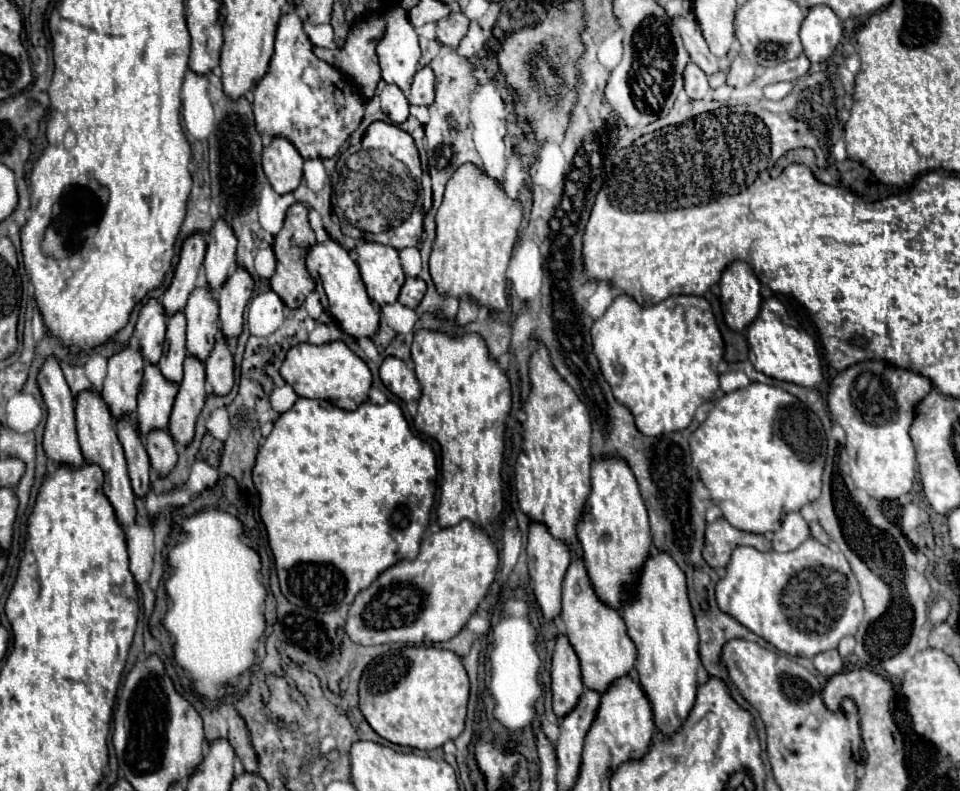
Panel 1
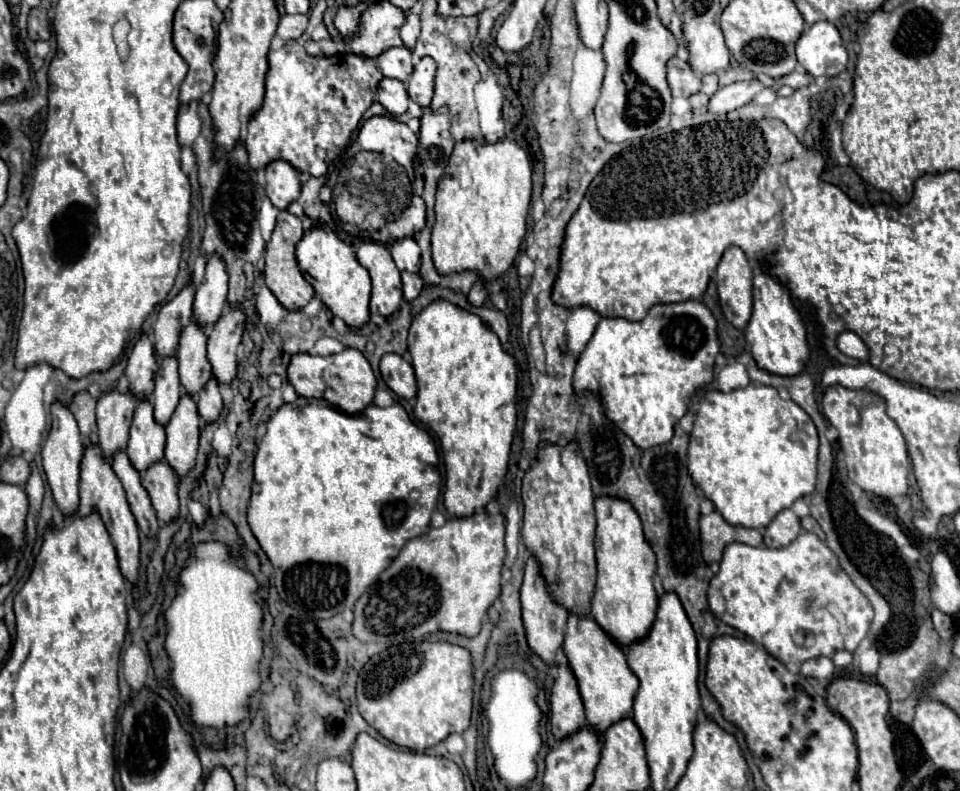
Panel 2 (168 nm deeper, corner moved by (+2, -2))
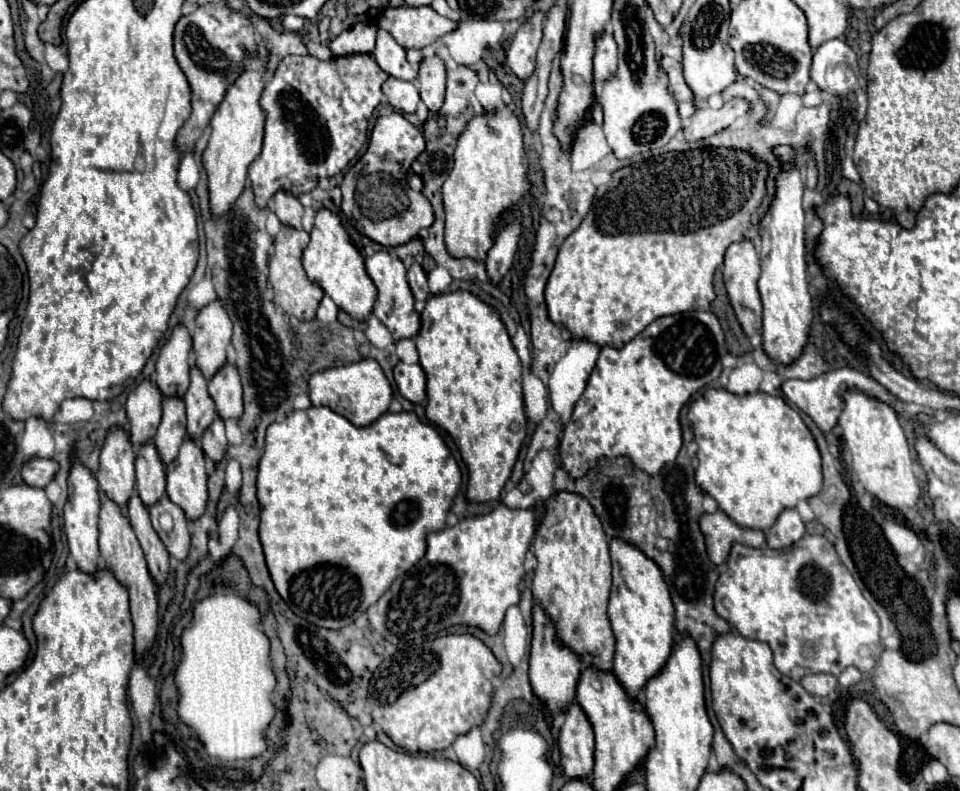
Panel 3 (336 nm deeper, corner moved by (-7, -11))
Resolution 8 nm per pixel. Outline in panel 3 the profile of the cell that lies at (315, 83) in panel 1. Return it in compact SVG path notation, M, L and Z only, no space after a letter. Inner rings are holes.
M287 55L273 79L267 83L259 105L265 113L265 135L263 135L263 151L259 159L249 167L249 183L255 193L257 207L265 209L269 199L277 191L289 191L295 197L301 193L309 193L317 187L317 179L333 177L345 169L345 165L357 155L367 139L369 117L373 109L381 103L383 91L381 85L387 81L387 73L377 65L373 55L347 55L322 61L317 57L297 57Z

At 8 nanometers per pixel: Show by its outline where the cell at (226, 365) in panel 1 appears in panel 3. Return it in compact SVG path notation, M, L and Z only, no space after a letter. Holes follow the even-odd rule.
M219 417L205 431L205 435L201 439L201 449L203 449L205 457L211 459L213 463L223 461L223 457L227 453L227 437L225 437L225 425L223 425L223 421Z

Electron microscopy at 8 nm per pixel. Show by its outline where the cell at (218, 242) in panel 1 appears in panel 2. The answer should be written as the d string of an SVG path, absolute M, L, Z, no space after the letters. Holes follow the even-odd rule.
M214 252L208 258L204 282L198 286L194 298L194 320L200 326L218 320L218 316L224 312L226 306L226 292L228 292L226 262L218 252Z

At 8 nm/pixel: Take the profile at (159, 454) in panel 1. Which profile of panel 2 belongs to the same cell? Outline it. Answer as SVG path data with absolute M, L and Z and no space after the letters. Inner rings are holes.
M154 462L144 474L142 484L150 494L152 506L160 522L170 522L178 516L178 476L164 462Z

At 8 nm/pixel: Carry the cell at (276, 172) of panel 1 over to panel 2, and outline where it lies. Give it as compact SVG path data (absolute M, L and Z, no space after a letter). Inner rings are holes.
M274 160L266 166L266 194L270 202L284 210L300 196L300 172L286 160Z

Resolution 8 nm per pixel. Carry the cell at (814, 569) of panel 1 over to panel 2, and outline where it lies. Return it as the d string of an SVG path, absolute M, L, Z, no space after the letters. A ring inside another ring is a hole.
M802 532L800 538L796 538L788 548L780 550L772 550L766 546L754 548L740 542L728 544L720 562L720 572L710 580L708 606L718 620L750 636L758 646L766 648L768 654L792 664L804 664L806 660L818 656L832 658L836 650L854 652L872 622L872 606L868 598L854 586L840 564L836 566L836 554L816 534L810 532ZM796 632L812 634L814 644L798 646L794 642Z

